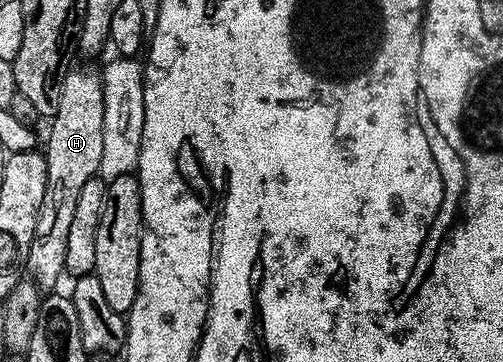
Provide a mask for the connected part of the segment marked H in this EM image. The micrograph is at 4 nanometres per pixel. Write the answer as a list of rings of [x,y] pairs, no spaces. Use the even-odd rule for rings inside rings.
[[[72,71],[65,74],[60,82],[58,109],[51,116],[52,128],[48,131],[48,151],[43,152],[46,161],[46,193],[40,206],[40,216],[34,229],[34,241],[30,241],[30,253],[26,264],[27,278],[41,289],[52,289],[65,274],[66,240],[70,234],[70,221],[74,218],[78,197],[86,181],[97,178],[102,161],[102,133],[104,132],[104,81],[92,71]]]

